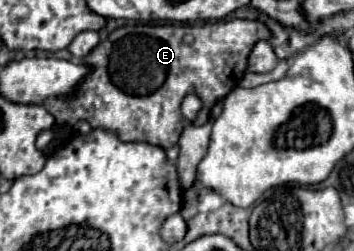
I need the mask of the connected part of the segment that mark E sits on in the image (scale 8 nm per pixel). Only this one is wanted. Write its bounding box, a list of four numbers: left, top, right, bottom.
[45,20,271,148]

